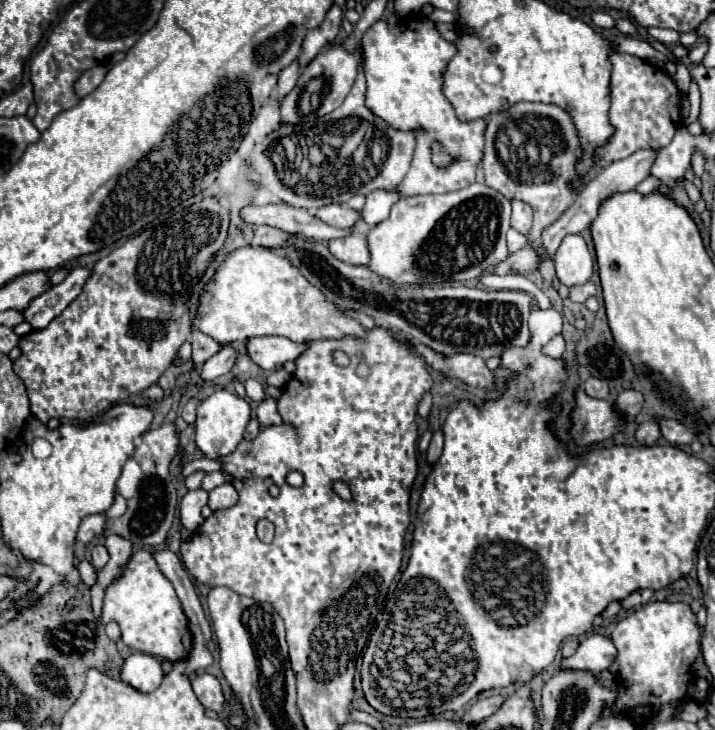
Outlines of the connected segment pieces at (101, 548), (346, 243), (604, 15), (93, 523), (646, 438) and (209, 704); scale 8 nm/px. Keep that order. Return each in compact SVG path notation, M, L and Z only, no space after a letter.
M95 545L91 551L91 561L95 569L103 569L109 561L109 551L105 549L105 545Z
M351 233L343 239L329 241L329 251L339 261L349 263L349 265L367 265L369 259L371 259L365 235L357 235L357 233Z
M593 11L591 13L591 19L597 27L603 27L603 29L611 29L615 27L615 19L607 13L607 11Z
M89 515L89 517L85 517L81 521L81 529L77 533L77 541L85 543L85 545L95 541L103 533L103 523L105 523L103 515Z
M645 421L639 425L637 429L637 441L645 443L645 445L653 445L659 439L659 423L655 421Z
M203 674L197 676L197 680L191 681L192 689L197 695L197 699L211 711L215 713L221 713L223 711L223 703L225 703L225 697L223 697L223 689L221 689L221 683L210 674Z

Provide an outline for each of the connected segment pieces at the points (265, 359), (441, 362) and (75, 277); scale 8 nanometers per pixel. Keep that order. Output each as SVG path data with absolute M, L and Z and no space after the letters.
M251 337L245 341L247 355L265 371L273 371L285 361L295 361L305 347L305 343L293 343L285 337Z
M413 345L415 351L419 355L425 357L427 365L431 365L433 369L449 375L449 377L457 377L463 383L471 385L471 387L481 387L487 389L493 383L493 373L487 369L485 361L479 359L477 355L453 355L453 357L443 357L439 353L435 353L433 349L427 349L423 345Z
M83 265L75 267L73 273L69 273L65 281L51 287L47 293L37 297L23 311L25 321L31 323L33 329L45 329L49 325L49 321L55 319L83 291L83 285L89 279L91 271L93 271L91 267L83 267Z

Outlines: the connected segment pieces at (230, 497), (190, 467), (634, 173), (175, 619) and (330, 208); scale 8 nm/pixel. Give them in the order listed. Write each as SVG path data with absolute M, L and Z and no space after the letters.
M225 483L221 487L215 487L213 491L209 491L209 507L215 511L215 509L226 509L233 506L233 503L237 501L237 491L231 483Z
M197 459L195 461L191 461L183 466L182 468L182 476L186 478L190 474L194 473L197 470L203 470L207 473L219 471L222 469L221 463L217 459Z
M639 149L635 151L633 155L629 155L627 159L621 159L621 161L615 161L611 165L607 165L593 181L589 181L579 193L577 193L577 199L575 203L561 215L561 219L557 219L553 225L549 225L545 231L543 231L543 247L545 247L545 253L549 257L555 255L559 243L563 241L565 235L571 235L571 233L581 233L589 227L589 223L595 219L597 215L597 207L603 199L607 199L609 195L613 195L615 191L631 191L633 187L637 187L649 173L651 173L651 163L655 163L655 155L657 155L657 149Z
M145 549L135 551L123 565L121 575L107 585L100 621L102 619L115 621L121 627L123 643L135 651L149 653L171 663L181 661L191 653L193 633L189 631L189 621L177 593L171 581L159 571L151 553Z
M331 203L331 205L325 205L321 209L317 209L315 213L321 221L325 221L327 225L333 225L333 227L341 227L341 229L349 229L353 227L359 219L361 219L361 213L343 205L343 203Z

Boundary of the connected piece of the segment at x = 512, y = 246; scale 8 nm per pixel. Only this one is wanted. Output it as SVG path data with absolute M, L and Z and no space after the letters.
M509 229L509 233L507 233L507 245L509 245L509 251L519 251L519 247L527 245L525 235L519 235L519 231Z

